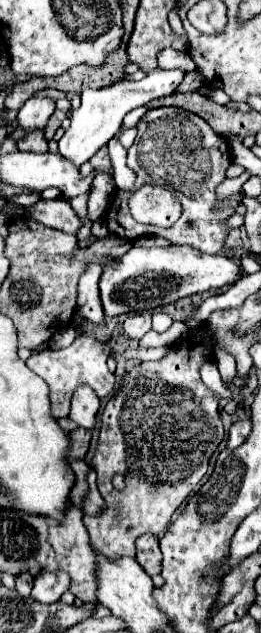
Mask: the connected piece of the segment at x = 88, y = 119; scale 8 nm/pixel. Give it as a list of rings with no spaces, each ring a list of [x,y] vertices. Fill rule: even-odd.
[[[156,69],[152,73],[148,73],[144,79],[132,83],[132,81],[120,81],[116,85],[104,87],[104,89],[86,89],[82,91],[82,105],[72,113],[70,117],[70,127],[68,131],[62,135],[60,143],[60,155],[64,155],[68,161],[72,161],[76,167],[80,167],[82,163],[90,161],[90,157],[104,147],[120,129],[120,123],[124,119],[124,115],[140,105],[146,105],[148,101],[156,99],[156,97],[164,97],[164,95],[172,95],[176,91],[176,87],[180,85],[184,77],[184,71],[180,69]]]

